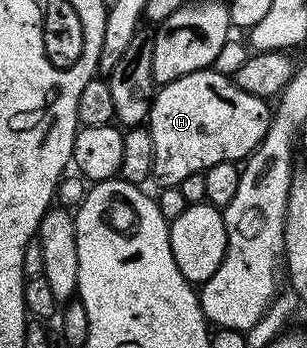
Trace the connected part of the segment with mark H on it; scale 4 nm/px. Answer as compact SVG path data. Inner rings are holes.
M213 69L188 73L161 84L150 105L148 120L155 146L153 178L158 178L163 188L178 187L193 175L201 176L212 165L245 160L262 143L271 118L267 100L244 93L231 76Z

